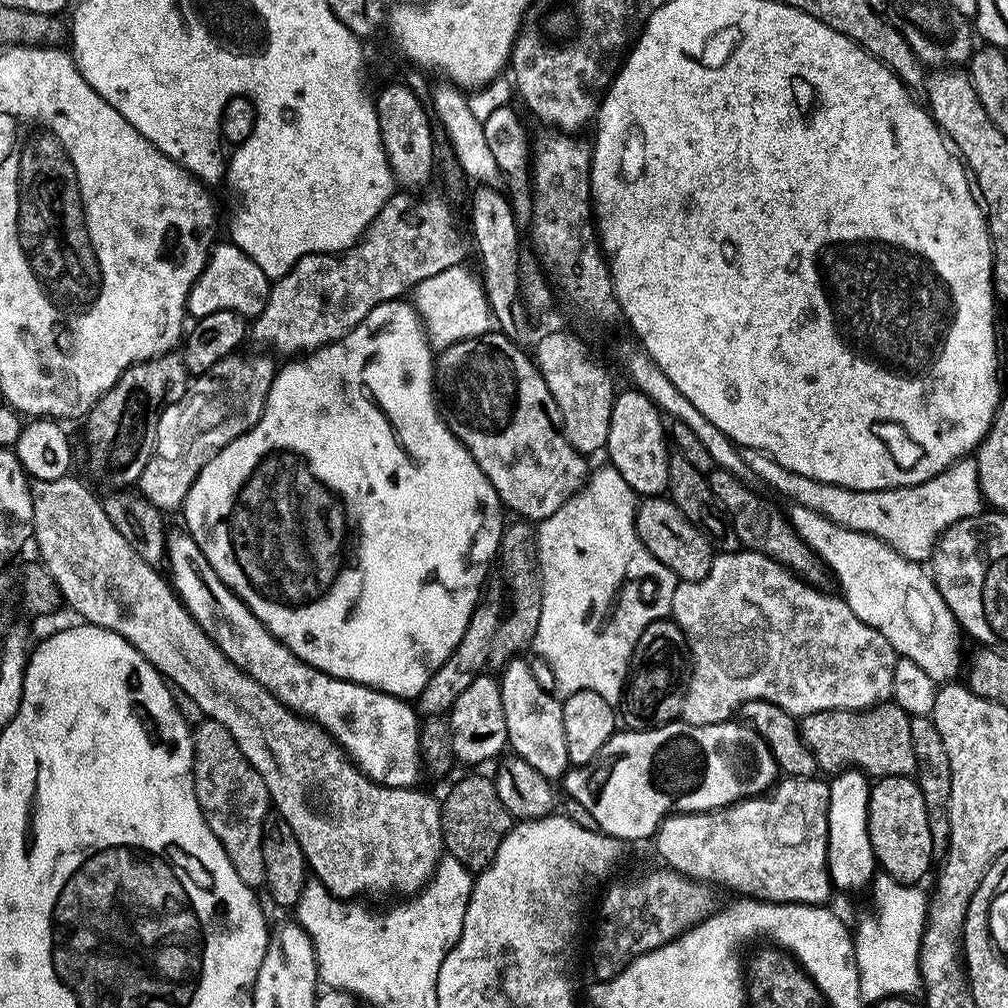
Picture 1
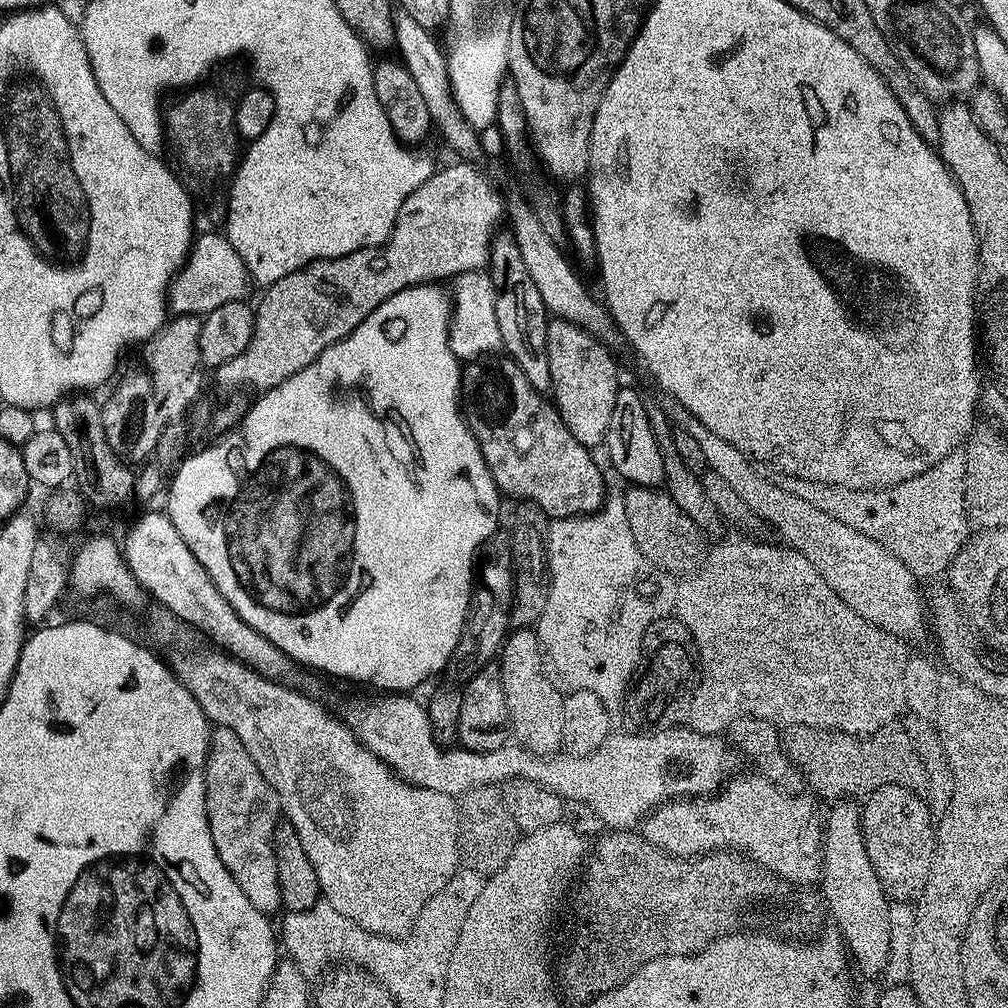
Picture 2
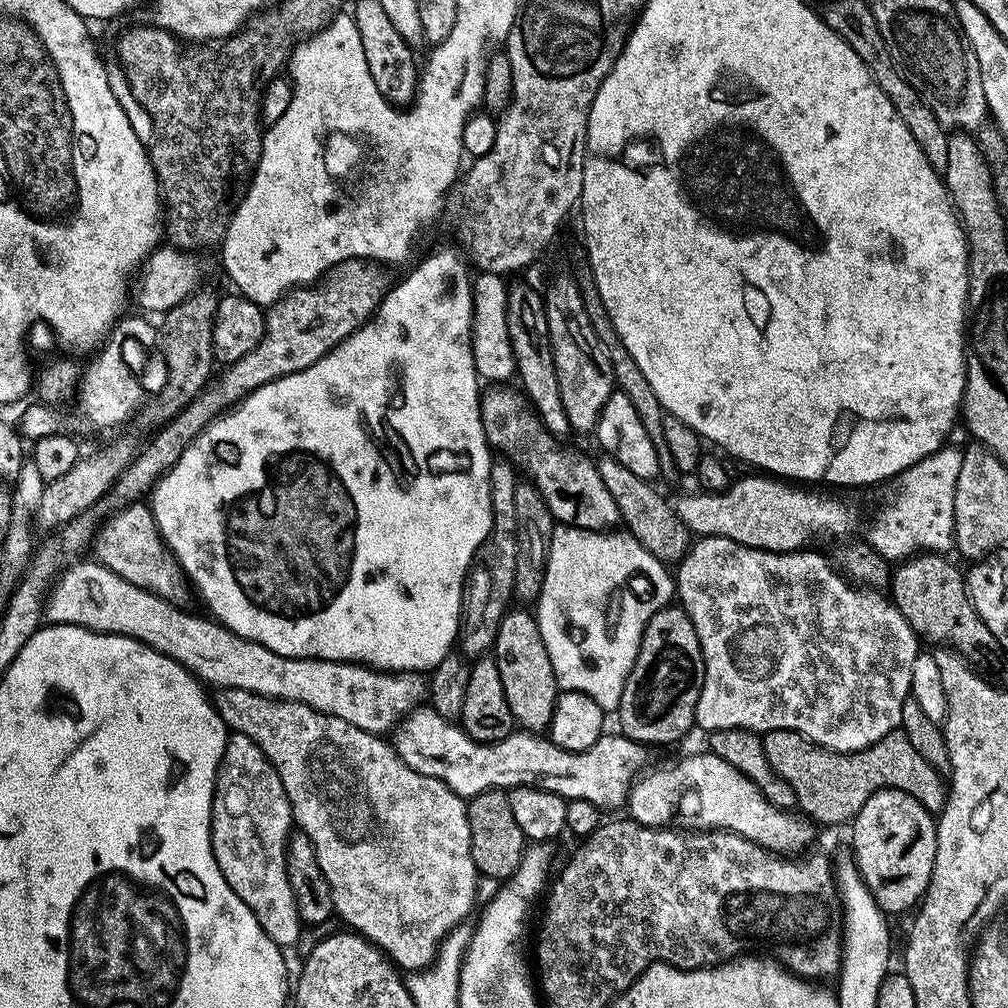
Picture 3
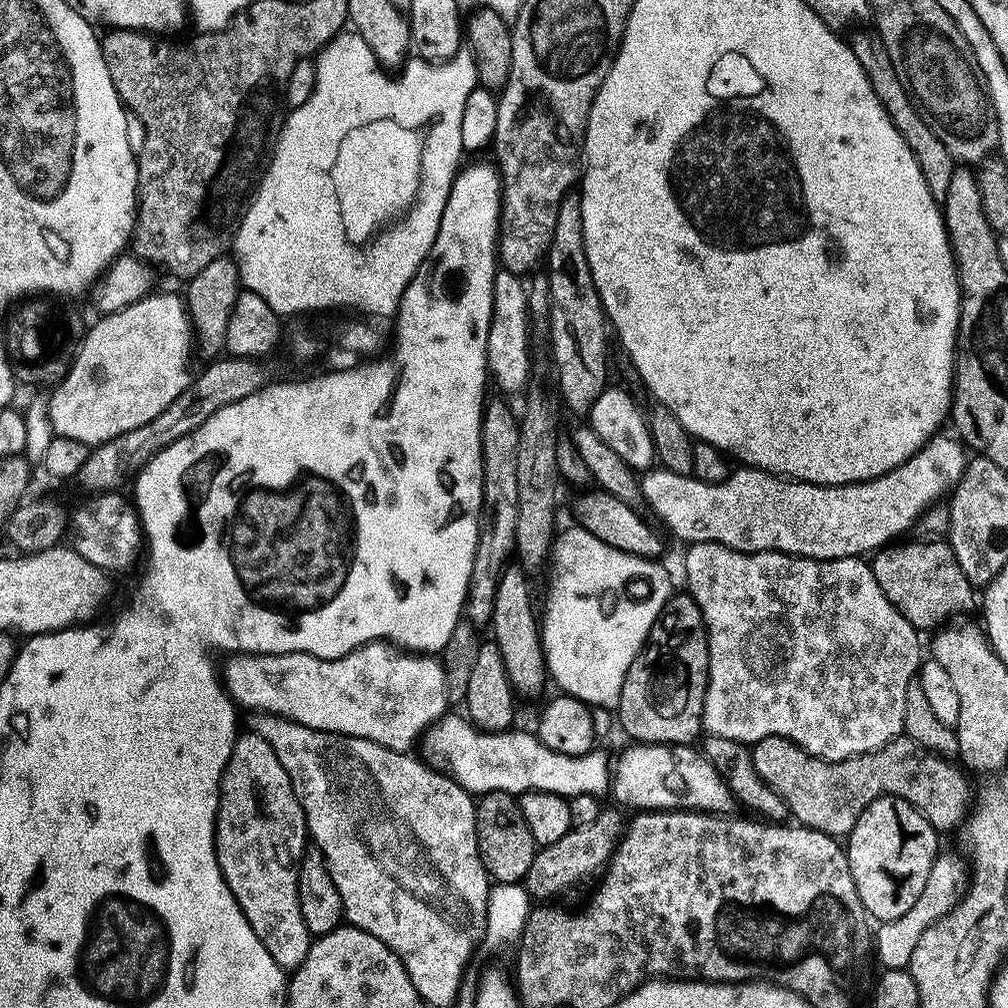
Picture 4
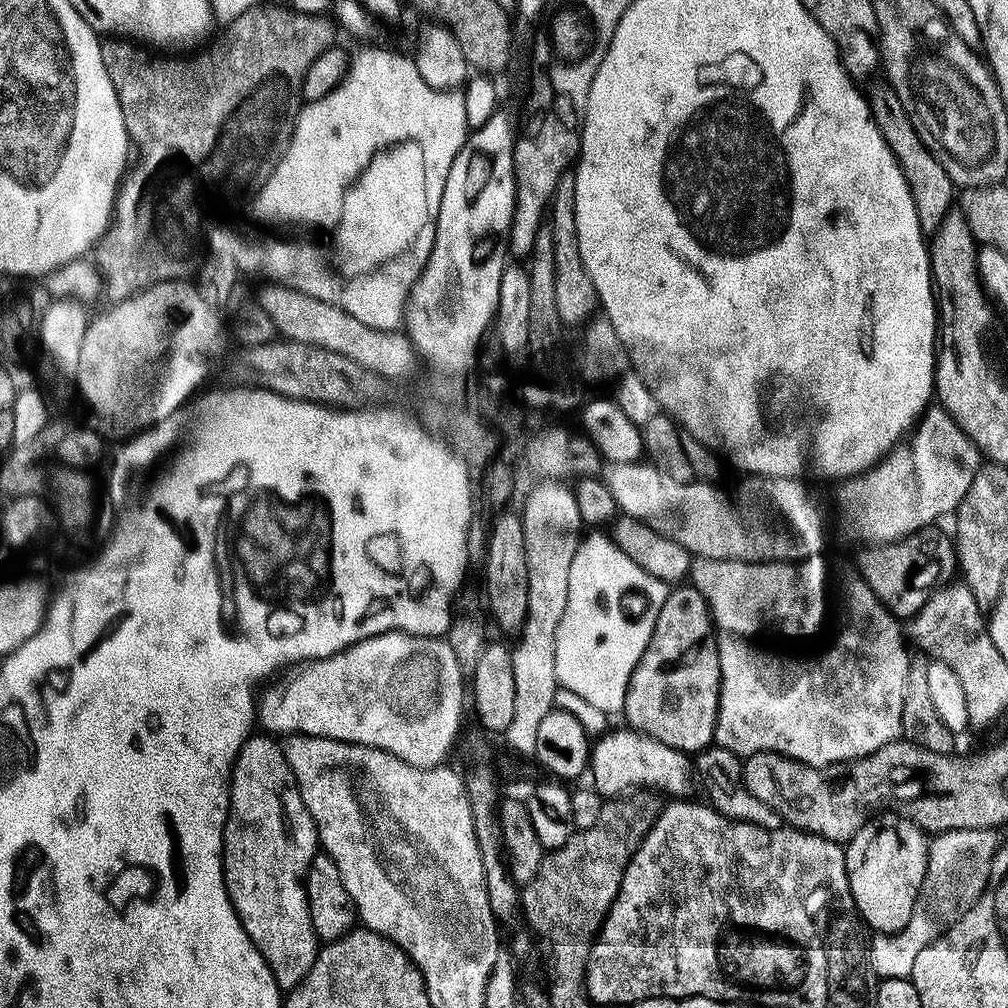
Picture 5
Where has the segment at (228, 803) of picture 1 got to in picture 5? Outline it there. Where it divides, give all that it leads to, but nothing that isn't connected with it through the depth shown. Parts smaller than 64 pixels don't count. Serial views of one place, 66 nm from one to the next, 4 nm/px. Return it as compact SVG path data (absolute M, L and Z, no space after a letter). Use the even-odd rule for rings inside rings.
M254 734L245 742L244 748L240 752L240 757L236 759L236 767L232 770L232 807L230 809L230 819L228 825L224 828L224 881L228 887L228 896L232 900L232 905L236 907L236 912L240 916L242 926L246 930L246 934L254 942L254 946L262 954L262 958L270 966L270 970L276 979L276 985L279 986L281 993L289 994L312 973L316 960L320 957L322 941L316 935L314 922L310 916L308 909L308 872L312 868L312 863L316 861L317 856L321 855L322 845L320 843L320 831L314 822L314 818L310 814L310 810L306 810L306 802L302 800L300 786L294 776L294 770L290 766L290 762L284 753L284 744L271 735L259 736Z

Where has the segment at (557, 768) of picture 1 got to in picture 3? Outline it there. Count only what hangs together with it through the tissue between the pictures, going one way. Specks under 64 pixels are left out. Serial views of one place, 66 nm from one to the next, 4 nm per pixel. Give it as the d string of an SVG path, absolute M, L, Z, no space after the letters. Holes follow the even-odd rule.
M509 611L501 624L494 659L502 674L502 686L506 686L506 698L517 725L529 734L544 734L552 727L556 701L561 687L556 682L554 666L546 650L546 642L540 633L540 621L528 612Z

